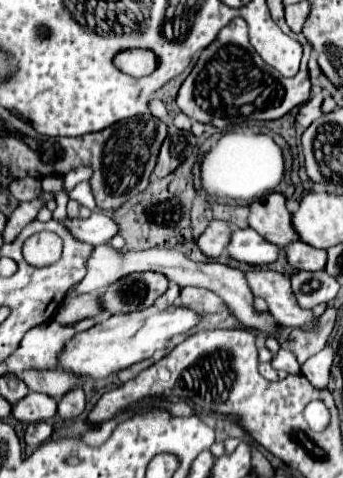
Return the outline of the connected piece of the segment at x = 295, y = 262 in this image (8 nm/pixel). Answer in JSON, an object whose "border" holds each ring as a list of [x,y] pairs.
{"border":[[[301,240],[287,246],[287,260],[295,270],[323,270],[327,262],[327,252],[317,250]]]}

